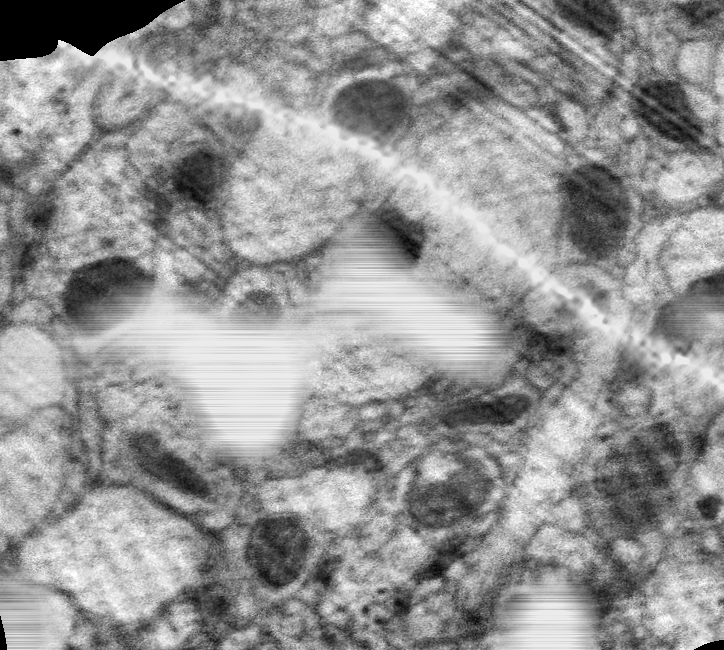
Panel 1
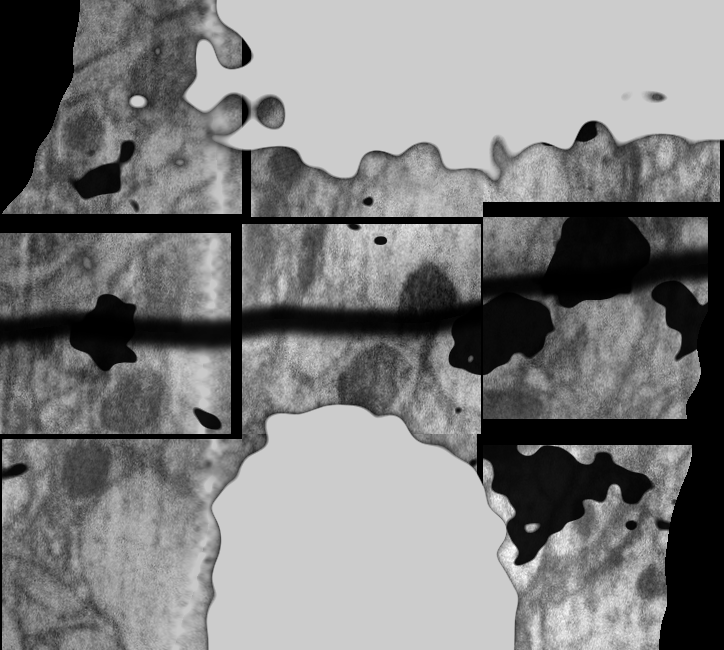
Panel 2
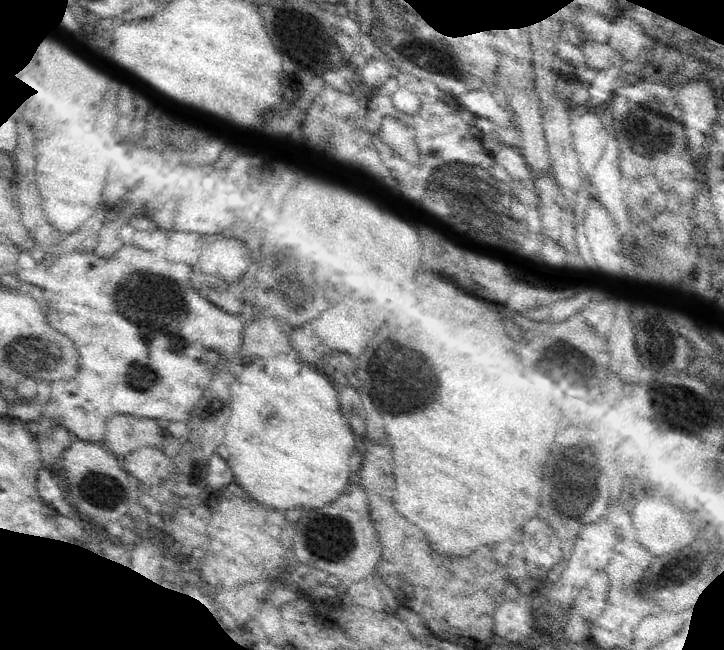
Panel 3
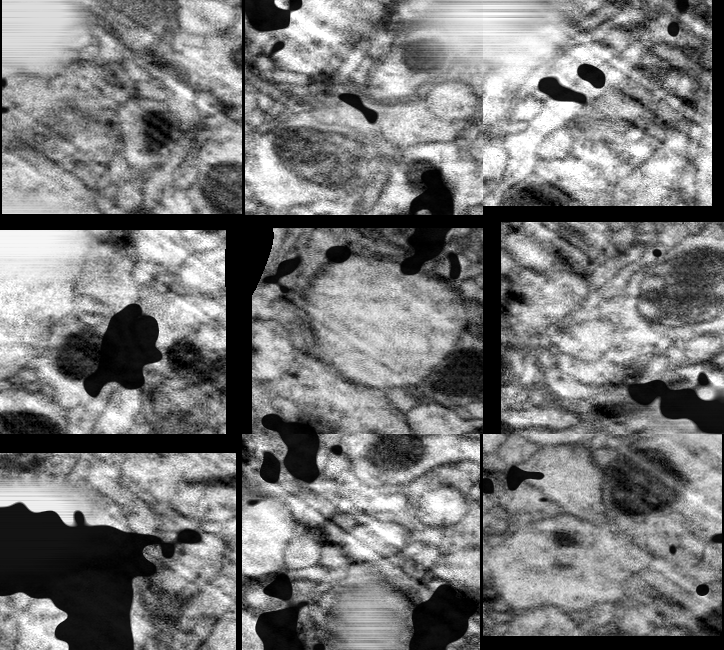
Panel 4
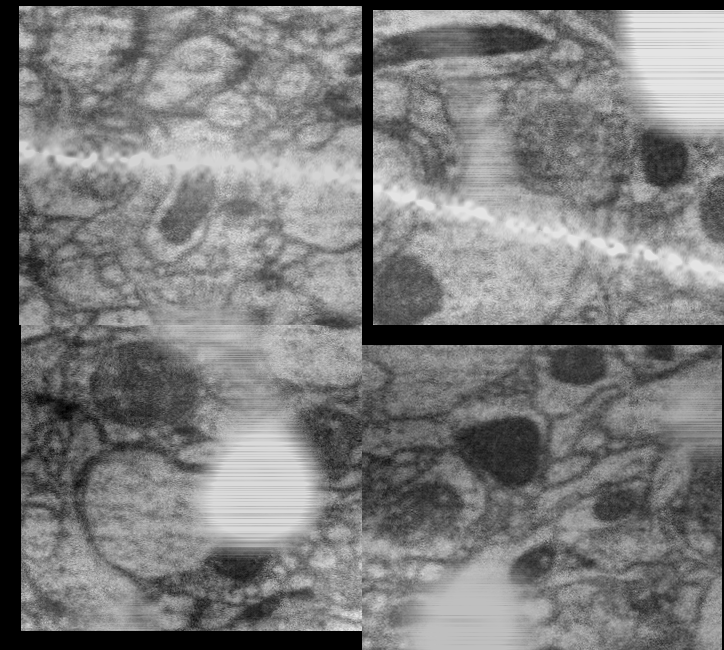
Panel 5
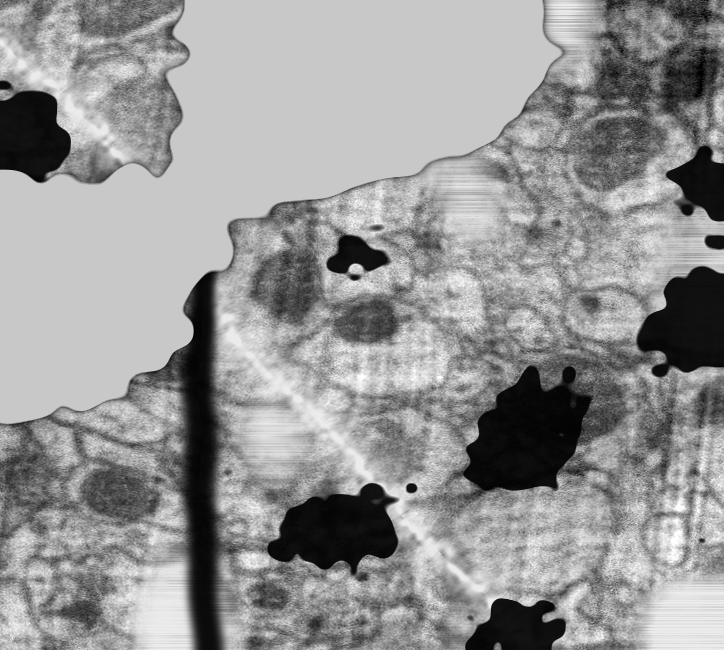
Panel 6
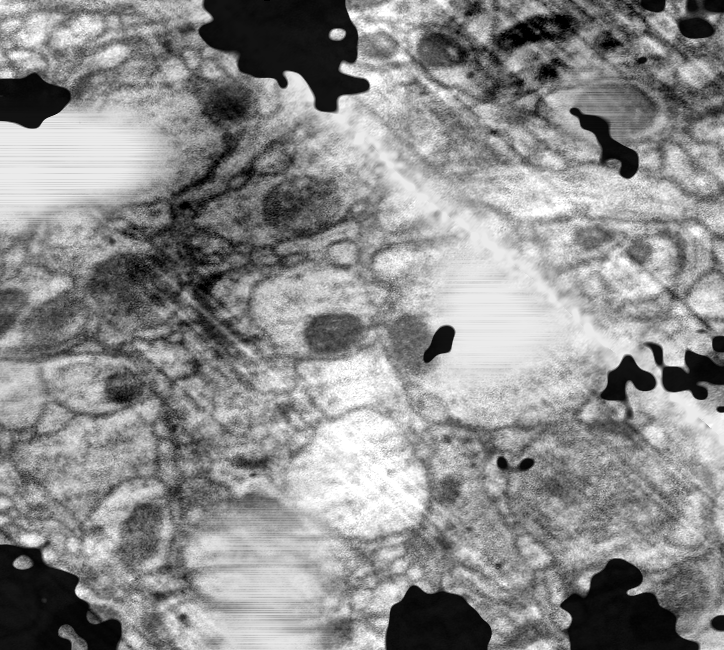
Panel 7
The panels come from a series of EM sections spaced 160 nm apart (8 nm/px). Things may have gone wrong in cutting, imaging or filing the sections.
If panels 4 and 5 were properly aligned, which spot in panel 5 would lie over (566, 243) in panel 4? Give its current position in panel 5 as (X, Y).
(317, 433)

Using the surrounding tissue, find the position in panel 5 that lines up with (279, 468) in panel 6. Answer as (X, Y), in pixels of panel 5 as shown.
(404, 480)

